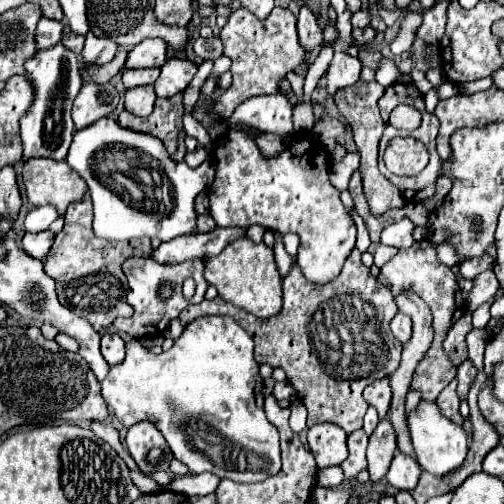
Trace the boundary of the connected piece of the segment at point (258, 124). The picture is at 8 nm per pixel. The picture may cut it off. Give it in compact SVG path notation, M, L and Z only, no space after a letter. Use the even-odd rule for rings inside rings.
M283 94L255 96L239 104L235 112L225 120L229 126L247 124L261 132L271 132L289 138L293 132L293 104Z

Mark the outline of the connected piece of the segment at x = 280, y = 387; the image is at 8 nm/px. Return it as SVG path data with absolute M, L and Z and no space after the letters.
M285 380L285 382L277 382L273 388L273 396L277 400L291 400L295 396L295 388Z

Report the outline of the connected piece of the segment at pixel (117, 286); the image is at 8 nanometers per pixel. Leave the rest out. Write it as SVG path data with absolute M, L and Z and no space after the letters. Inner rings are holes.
M87 194L81 202L75 202L65 212L65 226L55 236L51 252L45 258L45 272L57 282L59 300L71 306L75 314L87 318L91 326L101 332L113 324L117 318L117 306L123 302L123 292L127 292L127 278L123 276L123 262L139 252L143 258L151 258L151 242L147 238L139 240L139 250L131 242L109 242L101 240L91 230L93 204Z

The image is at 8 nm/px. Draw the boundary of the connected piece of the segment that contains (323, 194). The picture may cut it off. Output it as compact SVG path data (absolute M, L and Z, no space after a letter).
M229 128L229 132L215 142L215 150L213 150L215 180L211 182L211 186L209 186L209 190L207 190L207 196L209 196L209 214L211 214L211 218L217 222L217 226L245 226L245 228L247 228L247 226L253 226L253 224L261 224L263 228L271 228L271 230L275 230L275 232L293 232L293 234L297 234L297 236L301 238L301 246L299 246L299 252L297 252L297 266L301 268L301 272L305 274L305 278L307 278L309 282L327 284L327 282L331 282L331 280L341 272L343 262L347 260L347 256L349 256L351 250L355 248L357 228L355 228L353 218L349 216L349 212L347 212L347 210L343 208L343 204L341 204L339 190L329 182L329 154L327 154L325 150L317 148L317 142L315 142L315 140L313 140L313 144L315 144L315 150L313 150L311 154L309 154L309 152L307 152L307 154L297 154L293 148L285 148L285 150L281 150L279 154L267 158L267 156L259 150L259 146L257 146L257 142L255 142L255 136L253 136L251 132L241 130L241 128Z

